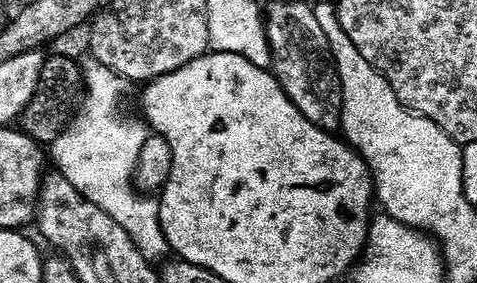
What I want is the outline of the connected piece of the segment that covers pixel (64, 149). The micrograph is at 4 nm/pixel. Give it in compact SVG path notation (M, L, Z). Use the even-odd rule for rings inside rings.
M90 58L87 61L87 64L81 65L84 85L82 99L64 131L50 141L49 159L50 156L54 159L56 171L64 174L64 178L68 178L68 182L72 182L72 186L76 186L76 190L88 198L88 202L100 206L108 218L116 218L116 222L124 226L128 238L146 260L161 261L168 249L159 201L153 195L136 190L134 186L136 158L140 158L140 146L144 146L148 125L137 115L126 117L122 113L122 99L126 96L128 81L99 60Z

